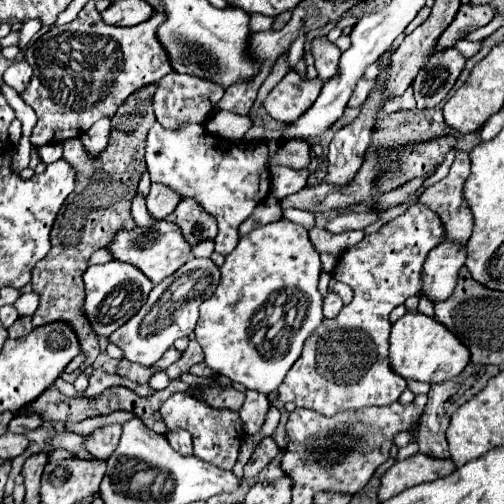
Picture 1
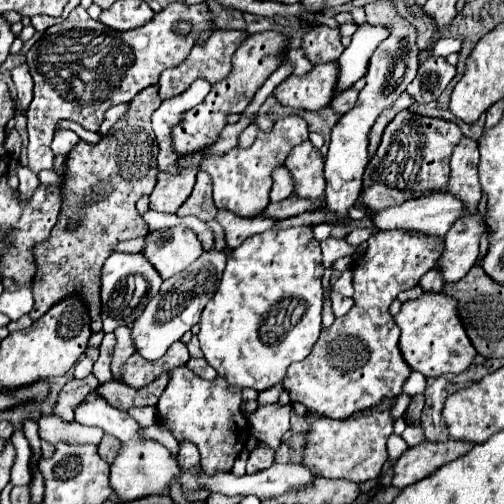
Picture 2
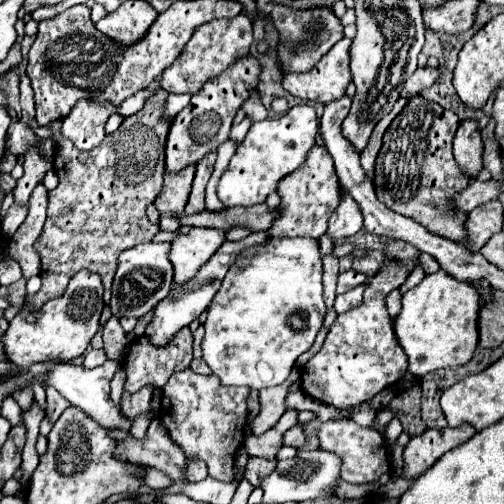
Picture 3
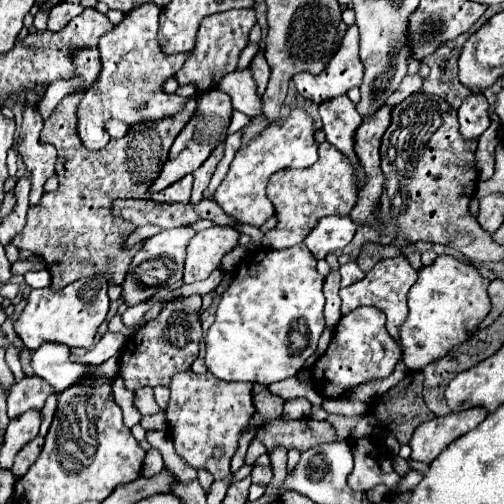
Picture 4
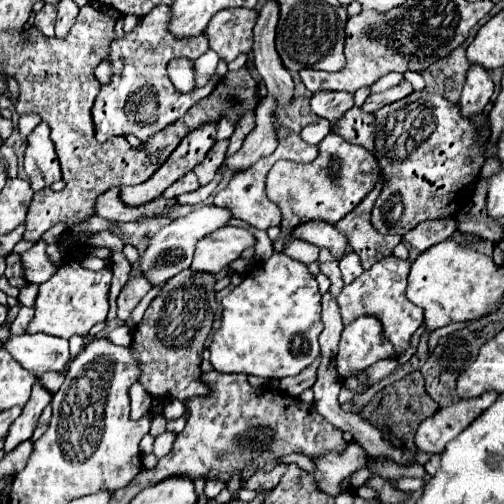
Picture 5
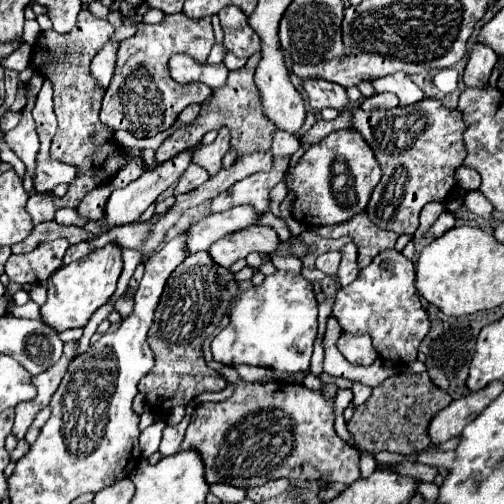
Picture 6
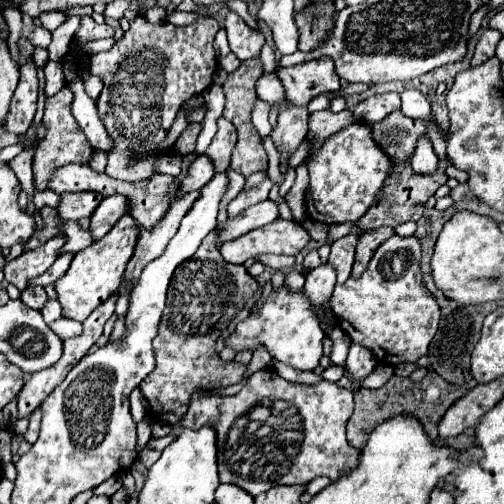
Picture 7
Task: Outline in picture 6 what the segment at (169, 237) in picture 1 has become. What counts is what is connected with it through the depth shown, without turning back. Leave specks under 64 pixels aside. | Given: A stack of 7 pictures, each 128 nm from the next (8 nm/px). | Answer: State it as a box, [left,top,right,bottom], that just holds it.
[208,226,282,268]

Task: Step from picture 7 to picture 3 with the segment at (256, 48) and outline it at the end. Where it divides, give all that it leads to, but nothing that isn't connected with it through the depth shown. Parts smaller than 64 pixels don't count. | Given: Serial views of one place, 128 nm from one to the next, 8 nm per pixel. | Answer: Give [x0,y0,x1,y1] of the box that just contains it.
[162,14,252,94]

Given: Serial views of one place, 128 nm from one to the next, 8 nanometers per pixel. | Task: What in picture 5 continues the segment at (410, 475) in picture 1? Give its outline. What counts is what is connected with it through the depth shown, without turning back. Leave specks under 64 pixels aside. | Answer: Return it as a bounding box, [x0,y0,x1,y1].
[416,392,498,454]

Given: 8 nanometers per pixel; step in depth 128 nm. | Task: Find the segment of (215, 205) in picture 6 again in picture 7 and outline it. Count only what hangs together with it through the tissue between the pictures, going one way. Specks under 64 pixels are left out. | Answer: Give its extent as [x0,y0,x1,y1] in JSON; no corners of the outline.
[228,180,272,218]

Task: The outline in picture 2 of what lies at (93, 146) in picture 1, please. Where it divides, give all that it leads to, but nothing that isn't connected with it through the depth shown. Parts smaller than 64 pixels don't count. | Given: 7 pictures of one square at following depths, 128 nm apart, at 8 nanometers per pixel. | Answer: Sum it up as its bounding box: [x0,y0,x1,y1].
[100,102,128,136]

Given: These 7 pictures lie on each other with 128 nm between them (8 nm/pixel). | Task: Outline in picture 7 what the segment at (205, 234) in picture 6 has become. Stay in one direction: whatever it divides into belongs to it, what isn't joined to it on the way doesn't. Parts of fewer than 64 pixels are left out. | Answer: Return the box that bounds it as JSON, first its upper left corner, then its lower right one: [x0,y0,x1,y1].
[220,200,280,242]

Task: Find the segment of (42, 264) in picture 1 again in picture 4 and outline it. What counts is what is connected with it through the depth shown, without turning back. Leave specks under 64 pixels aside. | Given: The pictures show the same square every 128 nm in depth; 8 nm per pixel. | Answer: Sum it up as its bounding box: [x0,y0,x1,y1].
[12,92,196,290]

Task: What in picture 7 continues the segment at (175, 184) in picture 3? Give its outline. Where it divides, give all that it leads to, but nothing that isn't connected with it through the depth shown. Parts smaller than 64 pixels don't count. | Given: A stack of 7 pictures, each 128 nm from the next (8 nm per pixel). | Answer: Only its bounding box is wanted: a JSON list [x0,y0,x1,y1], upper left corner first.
[182,154,216,192]

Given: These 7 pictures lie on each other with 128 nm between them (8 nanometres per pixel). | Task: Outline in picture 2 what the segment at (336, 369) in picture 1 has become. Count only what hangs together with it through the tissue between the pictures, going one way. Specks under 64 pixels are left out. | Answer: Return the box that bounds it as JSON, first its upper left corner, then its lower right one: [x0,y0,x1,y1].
[284,230,442,418]

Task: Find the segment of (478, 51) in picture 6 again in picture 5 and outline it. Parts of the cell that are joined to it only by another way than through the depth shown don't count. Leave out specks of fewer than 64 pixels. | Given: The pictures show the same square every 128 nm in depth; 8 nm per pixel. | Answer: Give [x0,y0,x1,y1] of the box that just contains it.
[460,64,494,116]

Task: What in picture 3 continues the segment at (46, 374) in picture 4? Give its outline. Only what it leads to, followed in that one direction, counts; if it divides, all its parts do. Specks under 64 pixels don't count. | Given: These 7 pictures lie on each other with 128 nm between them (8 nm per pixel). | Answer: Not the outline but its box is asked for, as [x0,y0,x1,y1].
[46,360,130,430]

